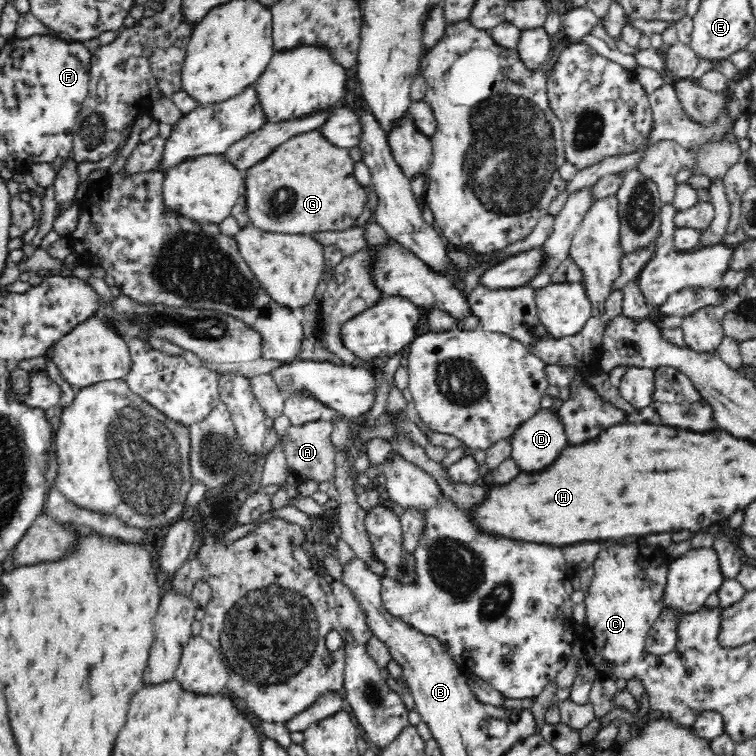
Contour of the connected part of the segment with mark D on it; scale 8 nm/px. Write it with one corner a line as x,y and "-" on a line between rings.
551,407
538,409
528,420
518,425
511,437
511,456
524,472
548,468
548,464
553,464
553,460
569,445
564,423
558,411

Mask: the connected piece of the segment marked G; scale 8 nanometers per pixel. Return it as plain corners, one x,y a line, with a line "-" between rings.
320,129
291,137
245,173
246,206
250,222
264,231
293,235
346,230
356,225
356,220
364,212
368,199
372,203
375,200
372,187
367,188
356,179
354,166
356,162
350,156
350,149
332,144

